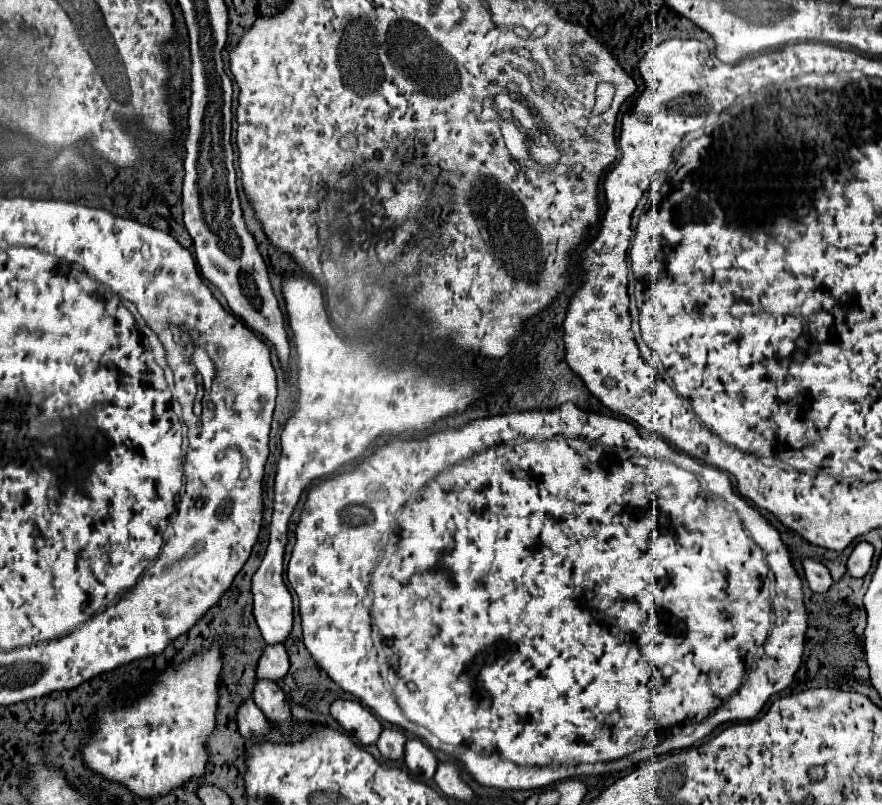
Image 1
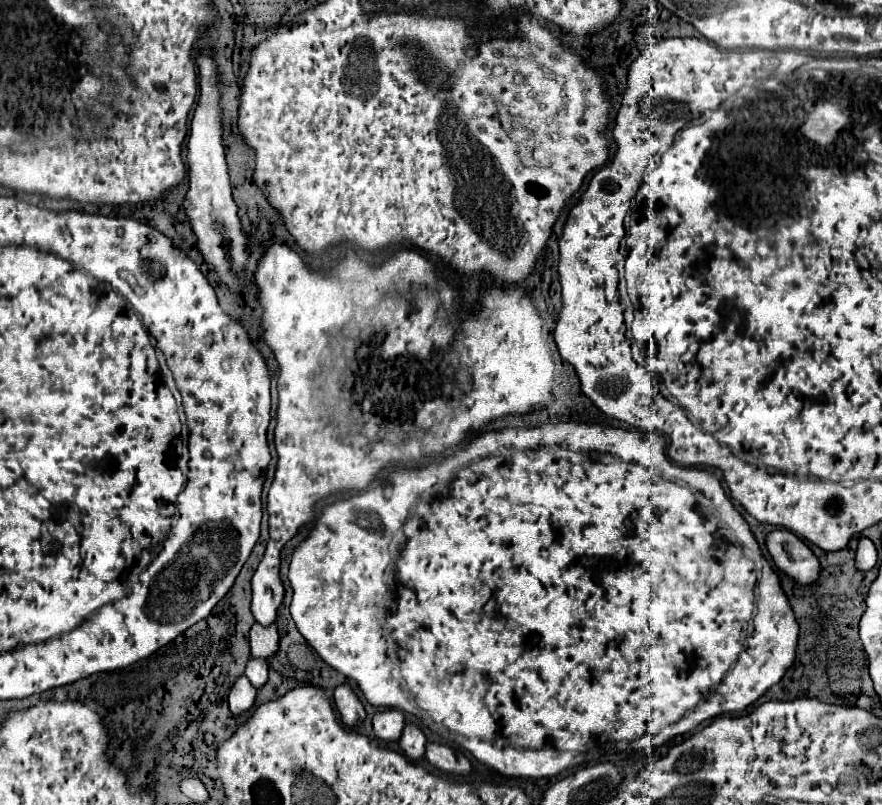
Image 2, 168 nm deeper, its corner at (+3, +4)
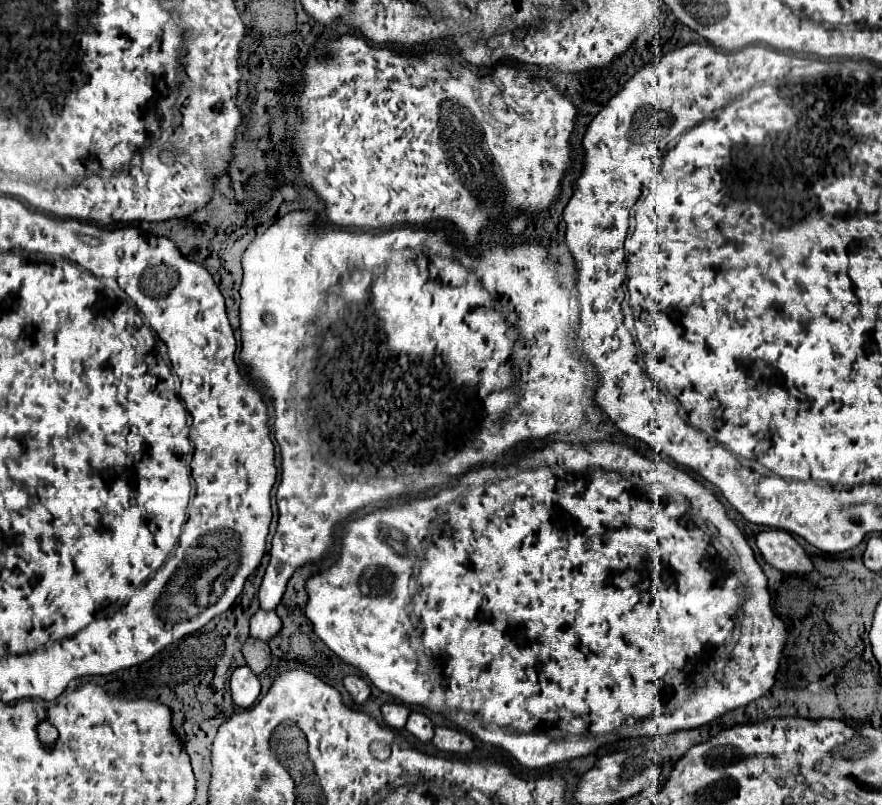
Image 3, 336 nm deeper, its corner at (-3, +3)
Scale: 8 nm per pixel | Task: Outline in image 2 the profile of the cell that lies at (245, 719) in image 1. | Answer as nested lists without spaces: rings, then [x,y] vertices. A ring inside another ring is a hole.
[[[243,675],[237,679],[237,683],[233,685],[231,693],[229,693],[229,709],[235,717],[247,713],[253,703],[255,703],[255,695],[257,695],[257,689],[249,683],[249,679]]]

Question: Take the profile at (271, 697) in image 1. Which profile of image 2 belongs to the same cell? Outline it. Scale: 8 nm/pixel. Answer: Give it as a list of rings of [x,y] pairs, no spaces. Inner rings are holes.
[[[251,659],[245,669],[245,677],[255,685],[255,689],[261,689],[267,683],[267,661],[265,659]]]

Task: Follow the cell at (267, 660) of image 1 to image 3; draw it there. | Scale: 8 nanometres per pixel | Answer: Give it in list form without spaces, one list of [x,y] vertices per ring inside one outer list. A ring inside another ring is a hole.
[[[257,610],[251,618],[251,636],[269,640],[281,630],[281,620],[275,610]]]

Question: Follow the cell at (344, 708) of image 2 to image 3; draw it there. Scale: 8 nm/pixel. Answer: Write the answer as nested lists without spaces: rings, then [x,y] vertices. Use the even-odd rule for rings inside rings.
[[[351,674],[351,676],[343,678],[343,684],[357,704],[363,704],[369,698],[369,684],[365,682],[365,678]]]

